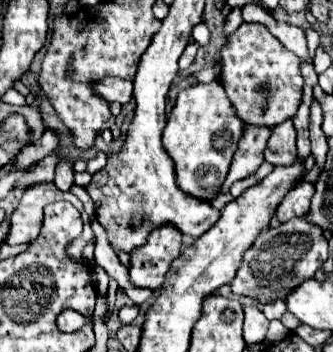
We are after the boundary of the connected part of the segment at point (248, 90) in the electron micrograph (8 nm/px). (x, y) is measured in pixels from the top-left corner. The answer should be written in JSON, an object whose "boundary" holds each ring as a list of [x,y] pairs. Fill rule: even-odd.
{"boundary":[[[243,23],[221,49],[221,83],[243,123],[275,127],[291,119],[301,103],[303,77],[299,59],[287,51],[261,23]]]}

